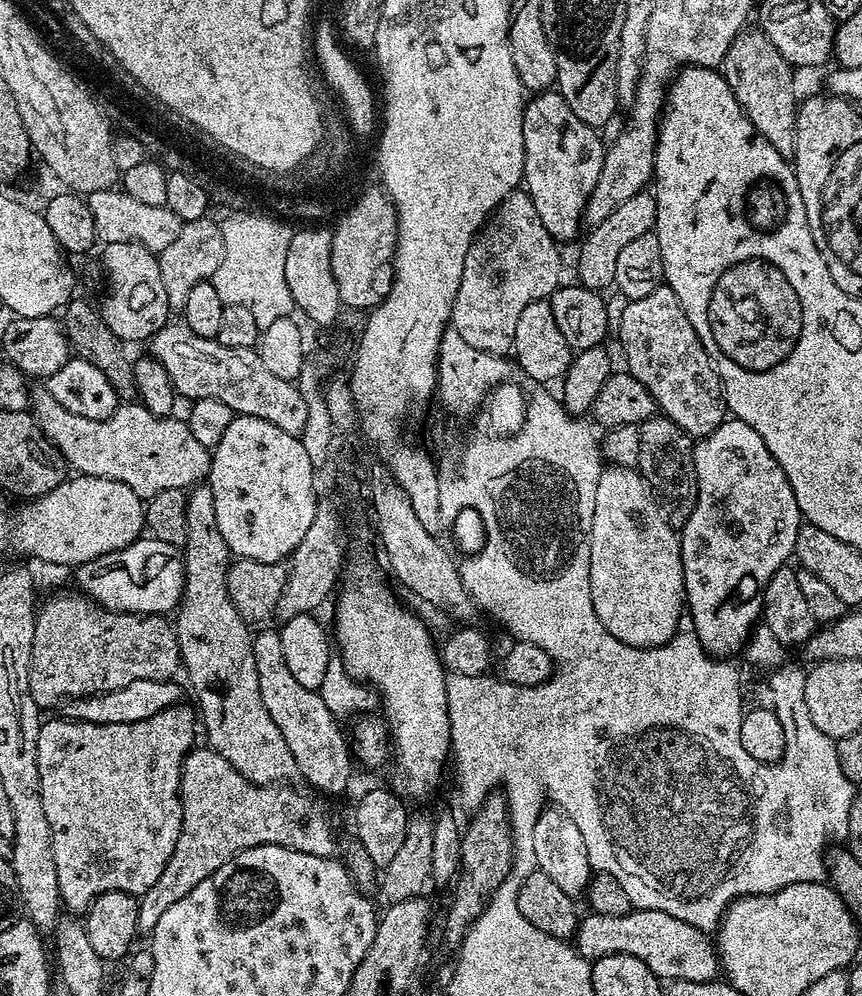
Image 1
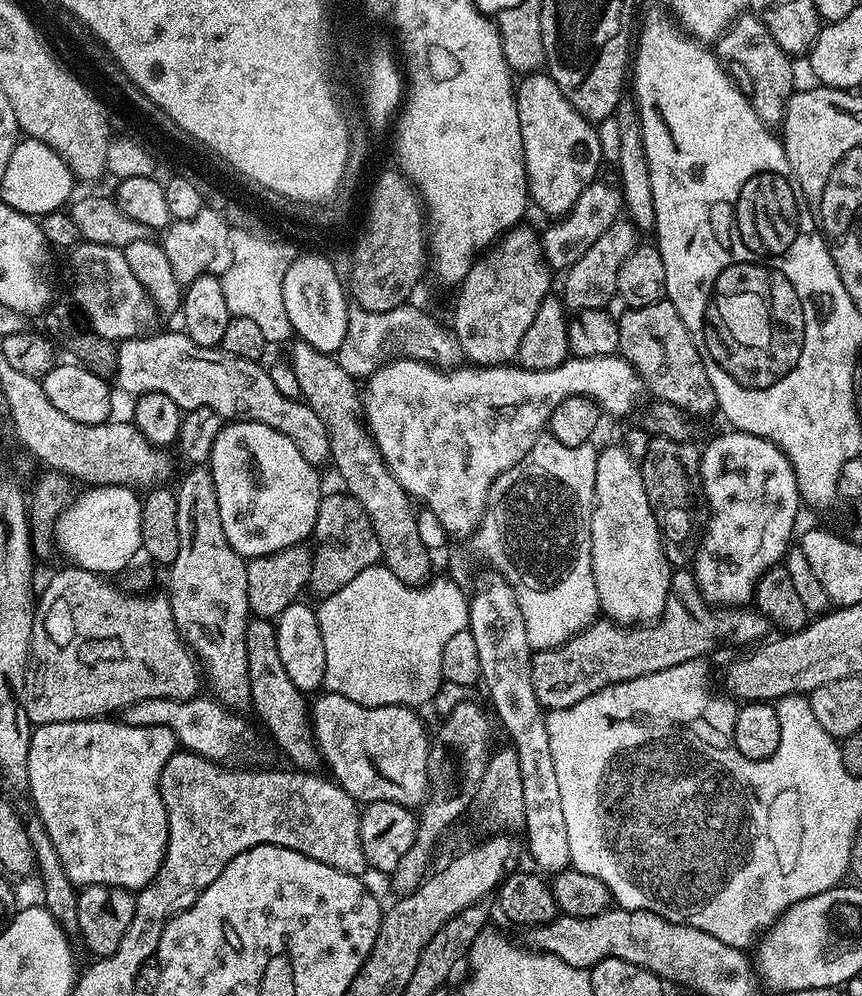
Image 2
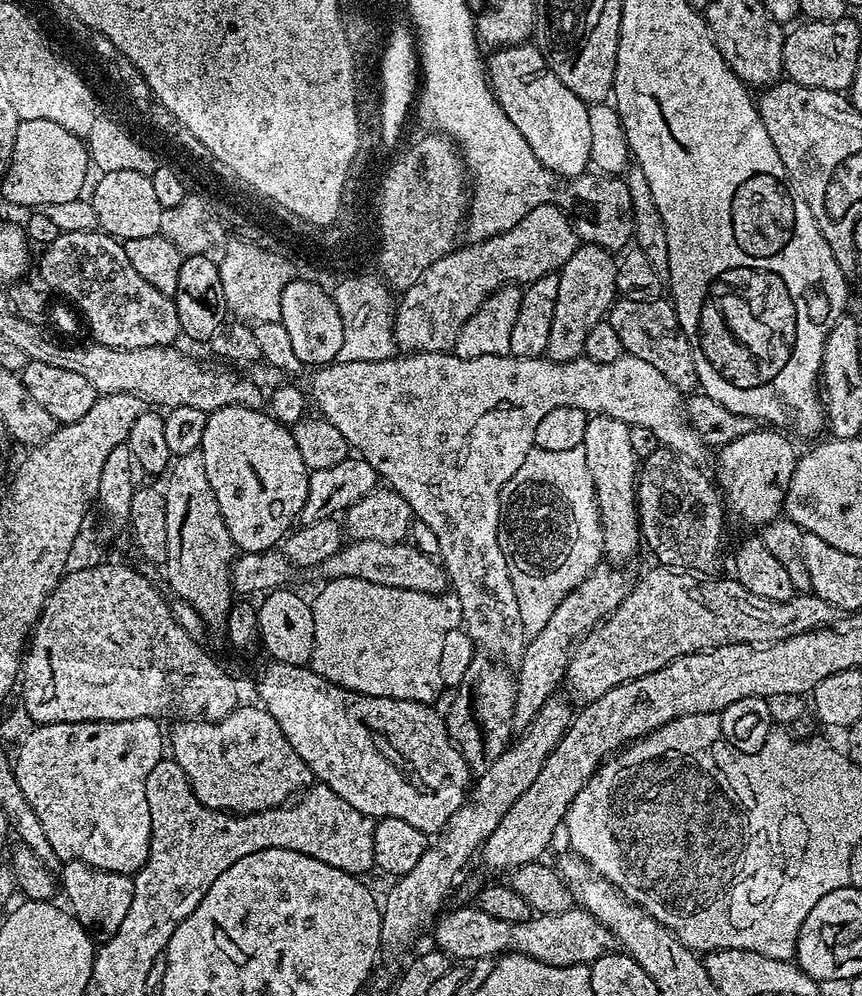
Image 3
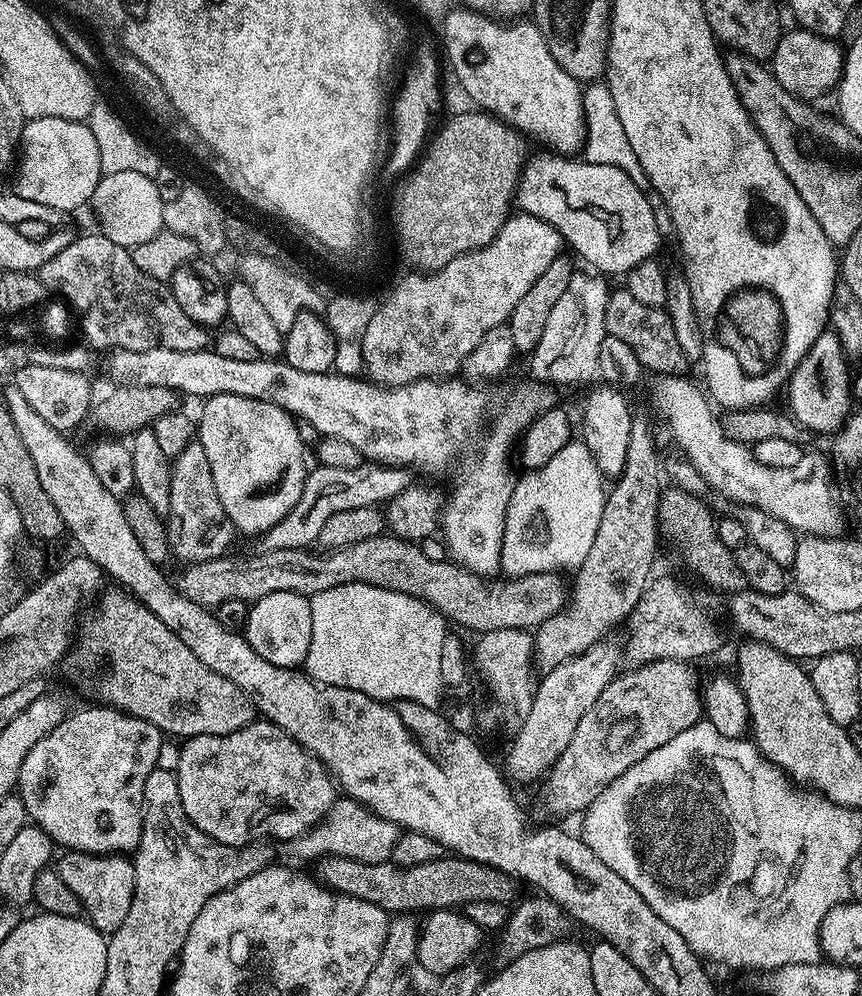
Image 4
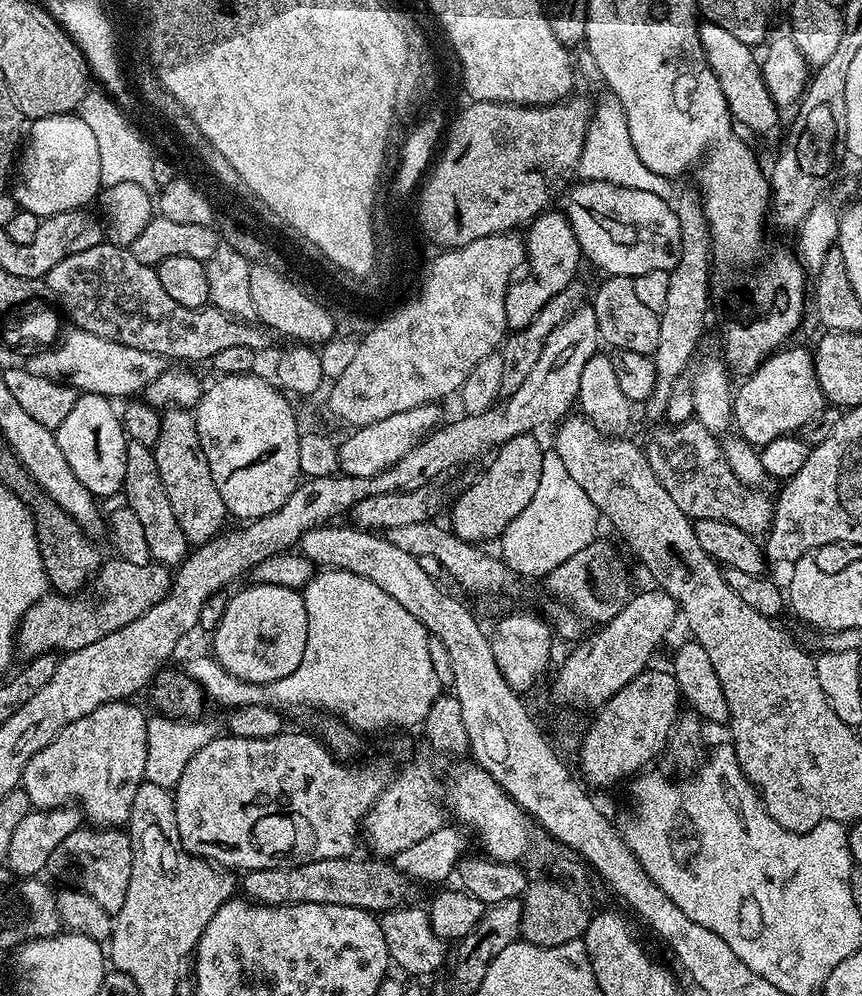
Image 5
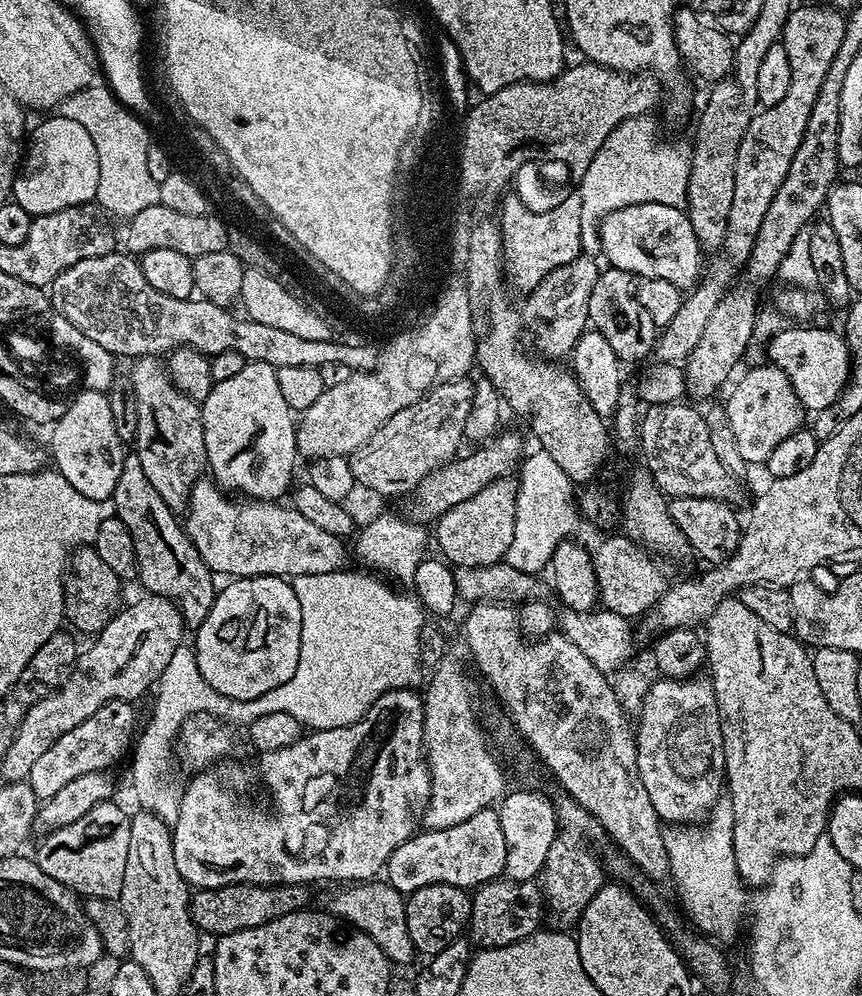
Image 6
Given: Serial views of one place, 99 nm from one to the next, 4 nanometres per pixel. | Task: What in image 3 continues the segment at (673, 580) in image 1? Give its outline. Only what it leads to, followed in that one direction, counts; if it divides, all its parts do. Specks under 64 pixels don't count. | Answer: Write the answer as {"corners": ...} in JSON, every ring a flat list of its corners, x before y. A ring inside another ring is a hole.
{"corners":[[603,414,591,417,586,426,582,447,586,450,586,466,596,491,596,511,600,516,602,552,609,561,628,560,642,546,640,515,636,513,636,481,638,461,630,450,629,425]]}

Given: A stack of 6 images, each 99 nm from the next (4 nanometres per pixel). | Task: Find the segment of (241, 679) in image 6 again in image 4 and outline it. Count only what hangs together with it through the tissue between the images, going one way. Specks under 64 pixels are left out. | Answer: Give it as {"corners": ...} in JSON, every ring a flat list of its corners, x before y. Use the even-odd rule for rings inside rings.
{"corners":[[279,592,266,594,266,598,255,601,249,607,248,618,242,625,242,635,250,642,250,646,266,662,274,662,274,666,299,669,303,665,306,654,310,650,310,634,312,633,312,602,309,597,300,596,297,592]]}

